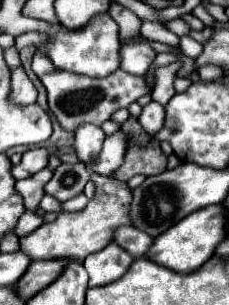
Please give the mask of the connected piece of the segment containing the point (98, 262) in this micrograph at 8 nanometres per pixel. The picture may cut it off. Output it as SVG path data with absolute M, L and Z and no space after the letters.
M109 243L103 251L89 255L83 265L89 271L89 287L99 287L117 281L133 263L133 257L119 245Z

